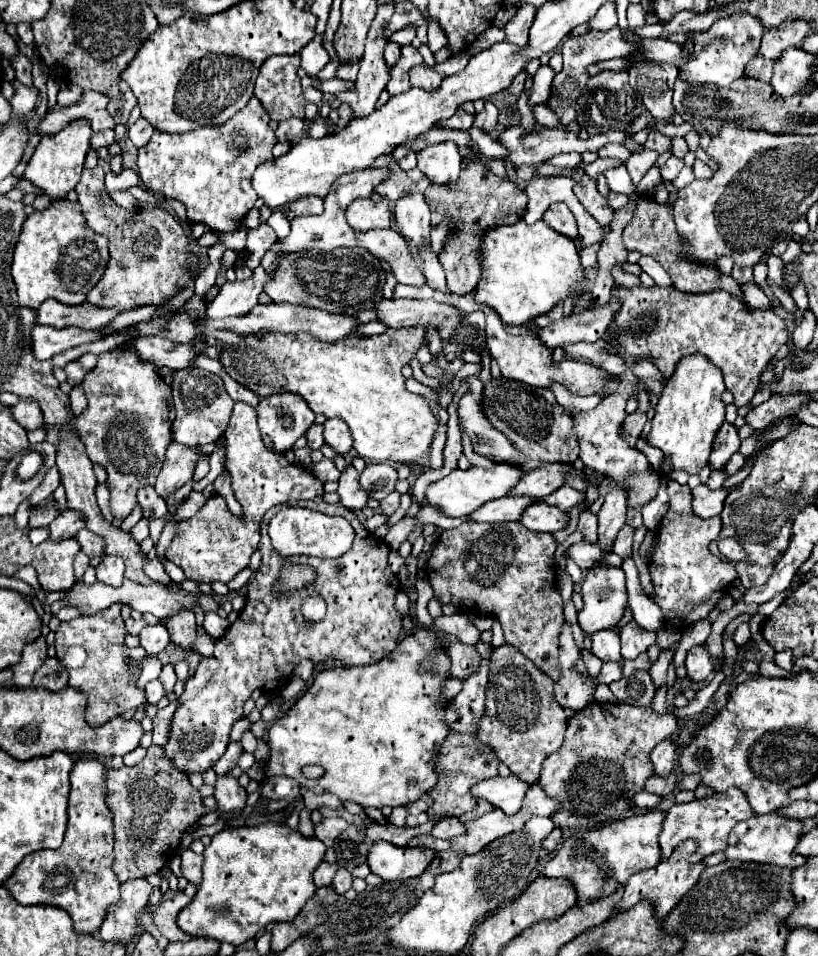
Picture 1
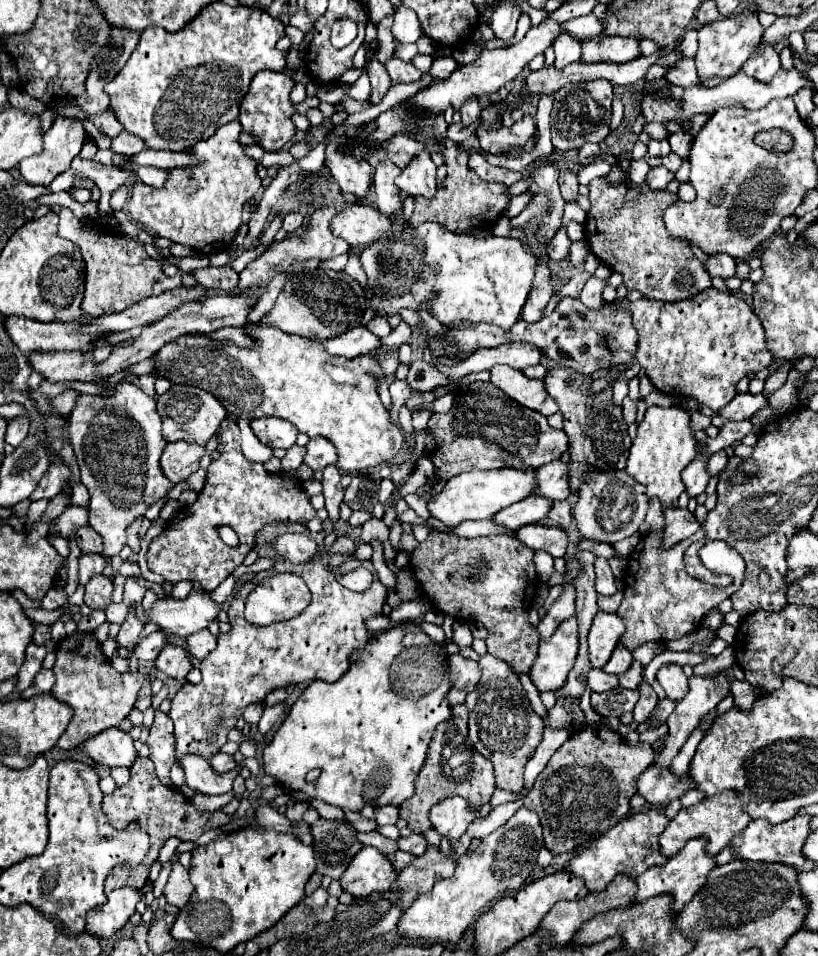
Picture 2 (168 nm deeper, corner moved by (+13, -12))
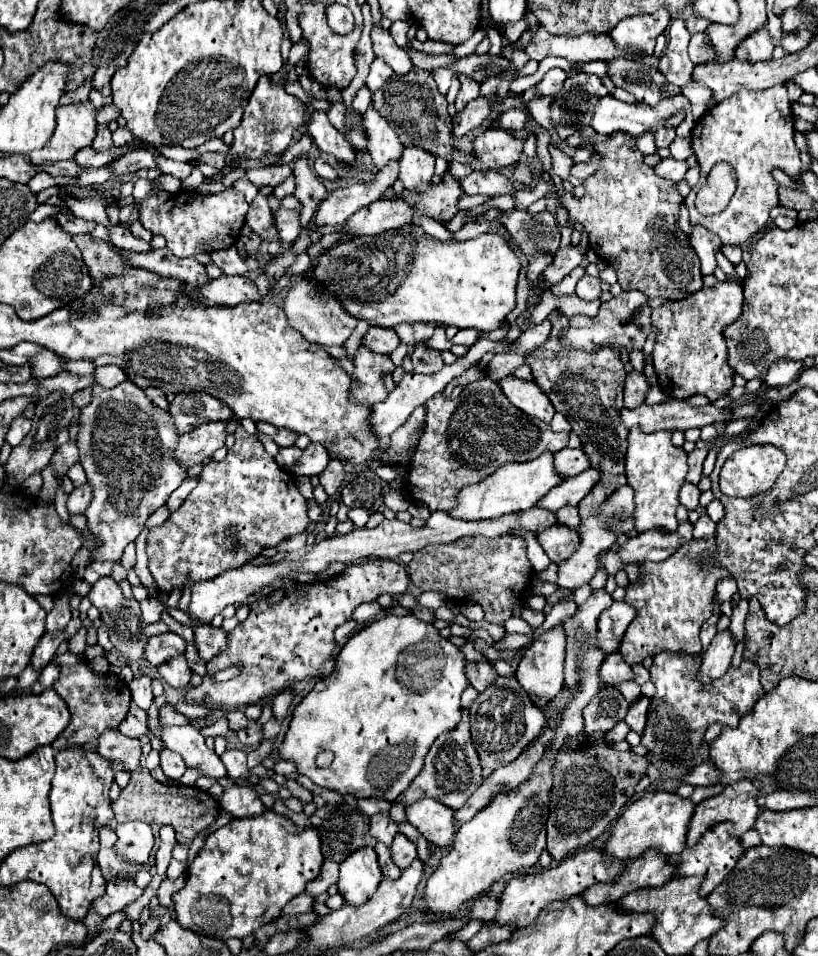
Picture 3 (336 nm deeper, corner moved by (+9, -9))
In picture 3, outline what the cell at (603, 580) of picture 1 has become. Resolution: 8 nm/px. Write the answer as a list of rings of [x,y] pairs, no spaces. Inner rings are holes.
[[[556,626],[548,632],[544,632],[522,656],[518,670],[516,670],[516,680],[520,682],[520,686],[528,692],[528,696],[532,698],[532,704],[538,708],[544,708],[560,690],[562,690],[562,682],[564,682],[564,630],[562,626]]]

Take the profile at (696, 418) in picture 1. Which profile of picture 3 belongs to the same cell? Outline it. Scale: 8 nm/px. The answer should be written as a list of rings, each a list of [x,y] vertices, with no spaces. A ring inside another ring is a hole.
[[[632,428],[628,434],[628,450],[626,450],[626,480],[634,490],[634,528],[638,534],[662,528],[666,532],[676,530],[676,508],[678,508],[678,492],[684,484],[684,476],[688,472],[686,452],[676,448],[670,440],[672,432],[660,430],[652,434],[644,434],[638,428]]]

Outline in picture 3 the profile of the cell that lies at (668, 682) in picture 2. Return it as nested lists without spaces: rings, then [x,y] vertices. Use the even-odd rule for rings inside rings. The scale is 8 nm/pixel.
[[[662,652],[652,658],[652,666],[648,668],[648,672],[650,672],[650,680],[656,686],[656,694],[650,700],[650,708],[646,714],[646,728],[640,734],[642,736],[640,744],[646,746],[648,756],[652,756],[656,760],[664,760],[664,762],[692,762],[694,756],[698,754],[698,748],[700,748],[710,724],[718,722],[718,724],[730,726],[730,728],[738,726],[738,720],[744,714],[752,712],[752,706],[756,704],[756,700],[764,696],[764,688],[760,684],[754,662],[742,660],[740,666],[730,666],[728,674],[724,674],[724,678],[712,680],[708,686],[704,686],[704,682],[700,682],[696,678],[696,674],[700,670],[700,662],[702,662],[700,654],[680,656],[680,654],[672,654],[672,652]]]

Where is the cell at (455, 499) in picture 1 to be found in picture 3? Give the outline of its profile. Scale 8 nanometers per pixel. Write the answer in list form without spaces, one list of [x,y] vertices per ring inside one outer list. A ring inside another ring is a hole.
[[[544,452],[532,462],[522,462],[522,464],[512,462],[506,466],[500,466],[492,476],[488,476],[480,484],[462,488],[458,494],[458,506],[452,508],[448,514],[460,520],[486,520],[486,518],[498,518],[510,512],[522,512],[522,510],[534,508],[538,500],[542,500],[562,480],[564,478],[554,468],[552,454]]]

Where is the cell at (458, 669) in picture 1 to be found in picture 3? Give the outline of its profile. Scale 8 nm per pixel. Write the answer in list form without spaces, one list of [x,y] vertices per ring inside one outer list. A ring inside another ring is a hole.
[[[468,662],[466,664],[466,674],[468,674],[470,684],[478,692],[484,692],[490,686],[490,682],[494,682],[498,678],[498,674],[496,674],[496,670],[490,662]]]

